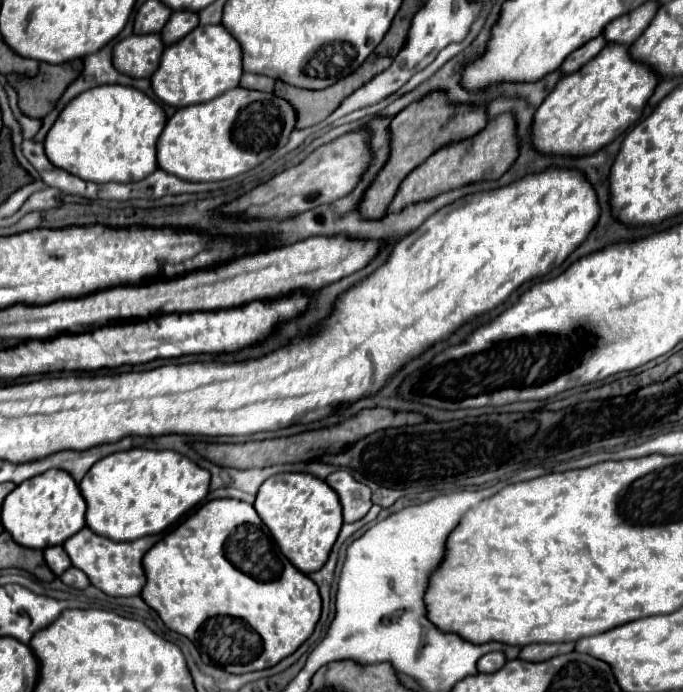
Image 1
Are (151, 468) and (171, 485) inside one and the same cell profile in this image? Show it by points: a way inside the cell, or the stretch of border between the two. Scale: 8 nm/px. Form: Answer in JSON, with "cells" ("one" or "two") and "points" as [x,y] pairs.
{"cells":"one","points":[[159,472],[162,482]]}

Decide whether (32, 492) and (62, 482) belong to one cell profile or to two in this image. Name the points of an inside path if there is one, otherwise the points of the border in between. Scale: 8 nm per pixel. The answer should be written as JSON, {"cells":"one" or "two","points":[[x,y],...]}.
{"cells":"one","points":[[44,482],[58,485]]}

